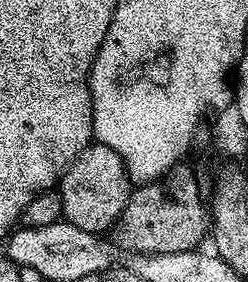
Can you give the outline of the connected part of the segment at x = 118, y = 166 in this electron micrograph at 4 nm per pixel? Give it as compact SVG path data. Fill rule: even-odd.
M98 142L88 144L78 156L57 185L57 191L63 207L63 220L77 226L77 230L107 234L114 229L119 216L125 210L133 191L133 181L127 174L127 167L109 146Z

